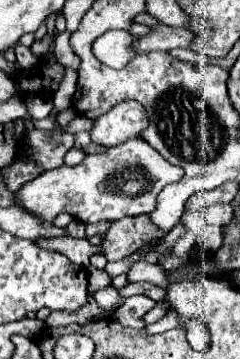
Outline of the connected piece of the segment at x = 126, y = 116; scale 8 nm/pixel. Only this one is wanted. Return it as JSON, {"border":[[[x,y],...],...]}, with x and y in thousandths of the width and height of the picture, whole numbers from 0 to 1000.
{"border":[[[500,284],[392,340],[375,384],[417,407],[492,407],[533,384],[575,384],[608,351],[617,323],[600,295],[575,284]]]}

